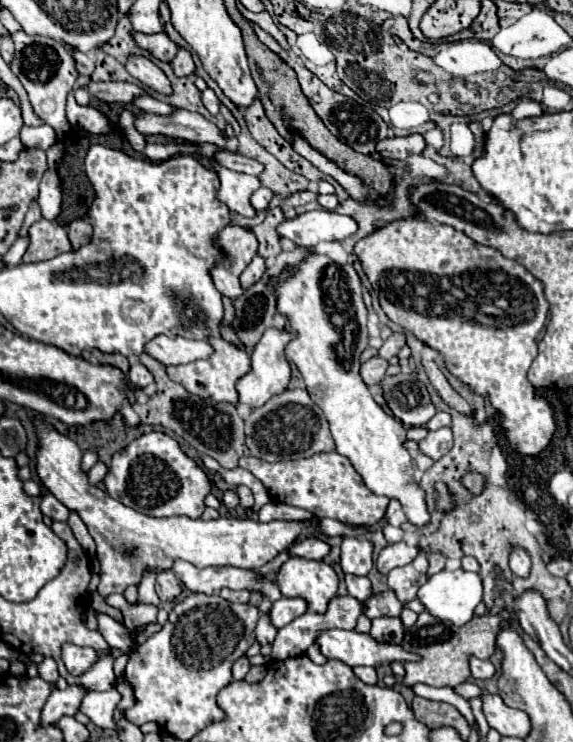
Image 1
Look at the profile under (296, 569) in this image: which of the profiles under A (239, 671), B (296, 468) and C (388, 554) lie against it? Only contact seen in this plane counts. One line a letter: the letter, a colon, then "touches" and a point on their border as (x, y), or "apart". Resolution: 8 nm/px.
A: apart
B: apart
C: apart

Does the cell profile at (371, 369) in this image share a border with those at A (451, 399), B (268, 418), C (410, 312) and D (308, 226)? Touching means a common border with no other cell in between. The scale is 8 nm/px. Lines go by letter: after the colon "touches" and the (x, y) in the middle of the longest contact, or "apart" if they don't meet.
A: apart
B: apart
C: apart
D: apart

